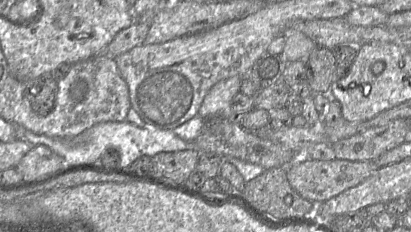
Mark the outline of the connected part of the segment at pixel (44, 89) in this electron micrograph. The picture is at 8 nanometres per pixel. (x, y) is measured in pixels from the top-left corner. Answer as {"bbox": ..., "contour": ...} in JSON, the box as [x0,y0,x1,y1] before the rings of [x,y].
{"bbox":[21,70,63,115],"contour":[[[55,70],[33,80],[21,81],[24,83],[25,100],[33,111],[46,115],[53,109],[58,81],[63,76],[61,70]]]}

